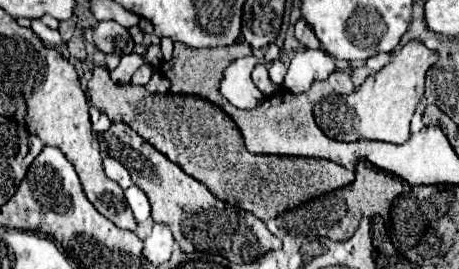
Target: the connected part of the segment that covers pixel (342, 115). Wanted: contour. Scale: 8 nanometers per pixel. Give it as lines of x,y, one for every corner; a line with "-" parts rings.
409,41
403,45
389,65
385,65
377,75
369,75
361,87
357,87
349,95
331,95
319,101
313,107
315,123
319,129
337,141
387,141
387,143
405,143
409,139
409,121
411,115
423,97
425,73
437,61
437,53
429,51
419,41

